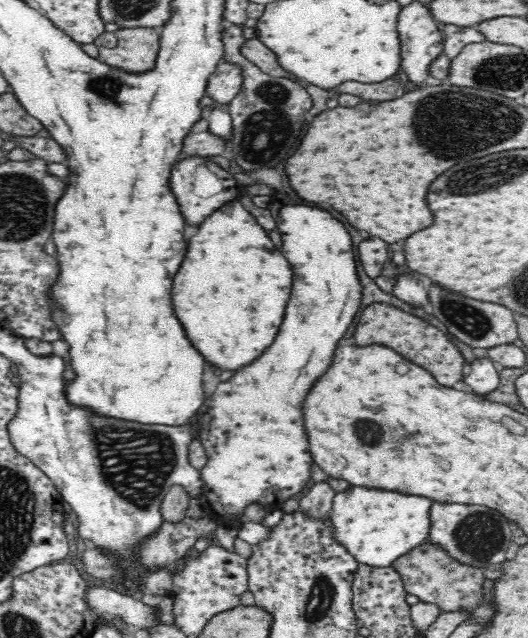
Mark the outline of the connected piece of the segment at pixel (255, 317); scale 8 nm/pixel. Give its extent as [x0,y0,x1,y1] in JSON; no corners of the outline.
[173,198,291,372]

